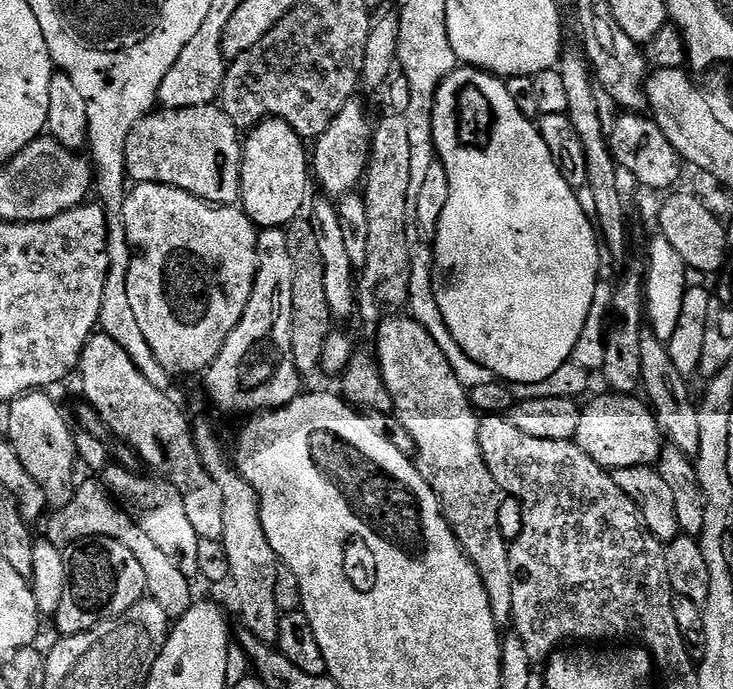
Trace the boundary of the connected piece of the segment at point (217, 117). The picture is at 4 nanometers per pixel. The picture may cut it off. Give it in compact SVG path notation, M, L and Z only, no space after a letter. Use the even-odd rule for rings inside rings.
M215 103L203 104L202 106L190 106L189 108L165 108L153 110L147 116L142 117L130 130L130 138L126 138L126 170L129 181L136 184L165 184L186 190L191 196L196 196L207 204L217 206L236 206L241 203L240 199L240 175L242 174L242 162L244 161L244 149L242 147L242 136L236 124L230 122L230 118L225 114L223 108Z

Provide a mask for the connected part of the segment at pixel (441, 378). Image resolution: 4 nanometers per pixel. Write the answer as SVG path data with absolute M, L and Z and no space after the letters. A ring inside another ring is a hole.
M392 314L384 322L380 333L376 336L374 352L378 357L380 373L386 382L386 390L390 390L394 415L400 420L411 443L413 440L417 450L420 451L420 457L417 455L414 460L416 469L422 474L422 478L426 478L430 490L434 490L434 494L439 498L441 506L444 507L444 516L448 519L448 525L452 528L456 541L462 545L464 553L478 570L488 591L497 624L511 625L514 610L514 574L510 574L509 541L504 539L502 530L498 526L502 493L498 482L494 482L494 474L490 474L482 458L478 442L481 417L472 407L469 389L464 388L462 382L458 382L446 354L420 323L408 314Z

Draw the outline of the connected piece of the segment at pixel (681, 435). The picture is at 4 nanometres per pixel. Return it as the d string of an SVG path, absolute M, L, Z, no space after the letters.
M646 330L640 335L640 349L642 350L642 378L640 379L642 392L645 392L643 395L652 413L656 415L661 431L673 447L682 450L682 454L695 458L698 454L700 409L694 396L692 400L692 392L688 389L689 377L682 375L678 366L674 366L668 353L667 343L657 338L651 330Z

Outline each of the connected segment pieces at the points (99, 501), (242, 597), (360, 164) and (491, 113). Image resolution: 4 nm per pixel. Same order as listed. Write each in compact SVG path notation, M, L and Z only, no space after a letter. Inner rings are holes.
M96 479L86 480L73 489L68 502L62 509L57 509L49 524L46 538L61 550L75 547L83 539L93 536L114 538L130 548L134 558L142 565L146 573L147 595L159 602L171 619L179 619L194 602L190 578L175 566L159 549L153 539L142 530L129 513L111 496L106 488Z
M197 423L194 435L200 460L214 478L214 482L218 482L218 490L222 490L222 502L226 502L226 530L222 543L229 556L230 584L236 587L236 600L240 603L240 616L244 619L243 627L254 633L263 644L275 645L280 638L282 615L278 602L274 602L278 557L262 526L260 499L230 463L229 453L227 456L216 445L210 425Z
M353 98L338 110L338 118L330 122L321 136L317 136L310 152L310 168L314 180L324 187L323 195L328 198L341 198L357 187L365 179L368 160L372 157L373 117L368 117L360 98Z
M460 66L442 81L439 90L436 91L432 115L434 146L438 160L444 164L449 175L450 198L436 227L432 248L432 277L438 306L442 306L442 318L446 318L446 326L458 342L458 346L462 346L462 350L466 350L466 354L474 358L474 362L486 366L486 370L490 370L501 381L515 386L542 382L542 378L550 378L550 374L554 374L558 366L571 361L572 351L582 334L582 326L586 326L586 318L594 302L594 290L602 280L602 241L593 217L580 205L577 189L571 188L566 178L562 178L546 142L540 137L539 127L524 117L524 112L516 105L511 90L504 84L507 83L501 77L493 76L490 72L482 72L471 66Z

